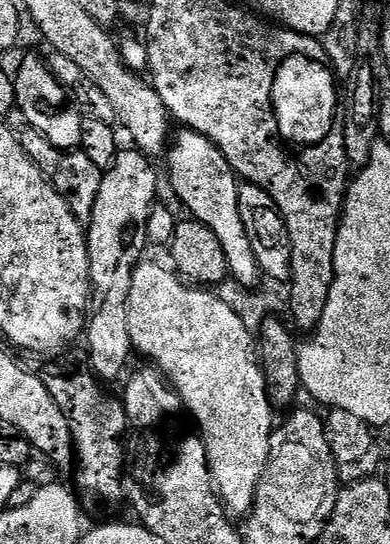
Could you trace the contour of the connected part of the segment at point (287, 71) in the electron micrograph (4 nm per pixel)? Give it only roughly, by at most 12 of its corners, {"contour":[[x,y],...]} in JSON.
{"contour":[[291,52],[269,92],[299,142],[337,134],[329,56]]}

